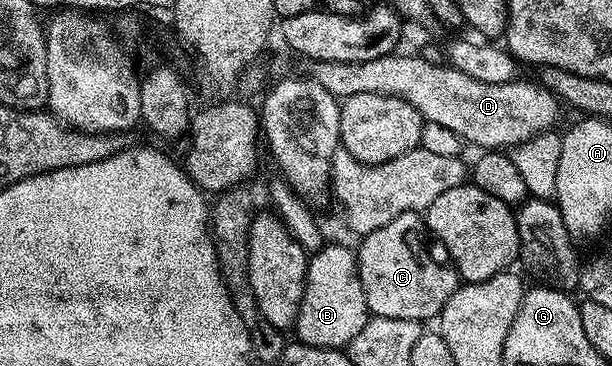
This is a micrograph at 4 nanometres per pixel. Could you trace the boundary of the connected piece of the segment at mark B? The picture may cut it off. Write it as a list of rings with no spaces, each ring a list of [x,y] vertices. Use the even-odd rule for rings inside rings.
[[[322,245],[319,251],[310,255],[307,264],[305,292],[293,327],[294,333],[299,333],[296,334],[298,341],[326,350],[346,348],[351,345],[353,336],[365,328],[368,317],[356,251],[347,246]]]

